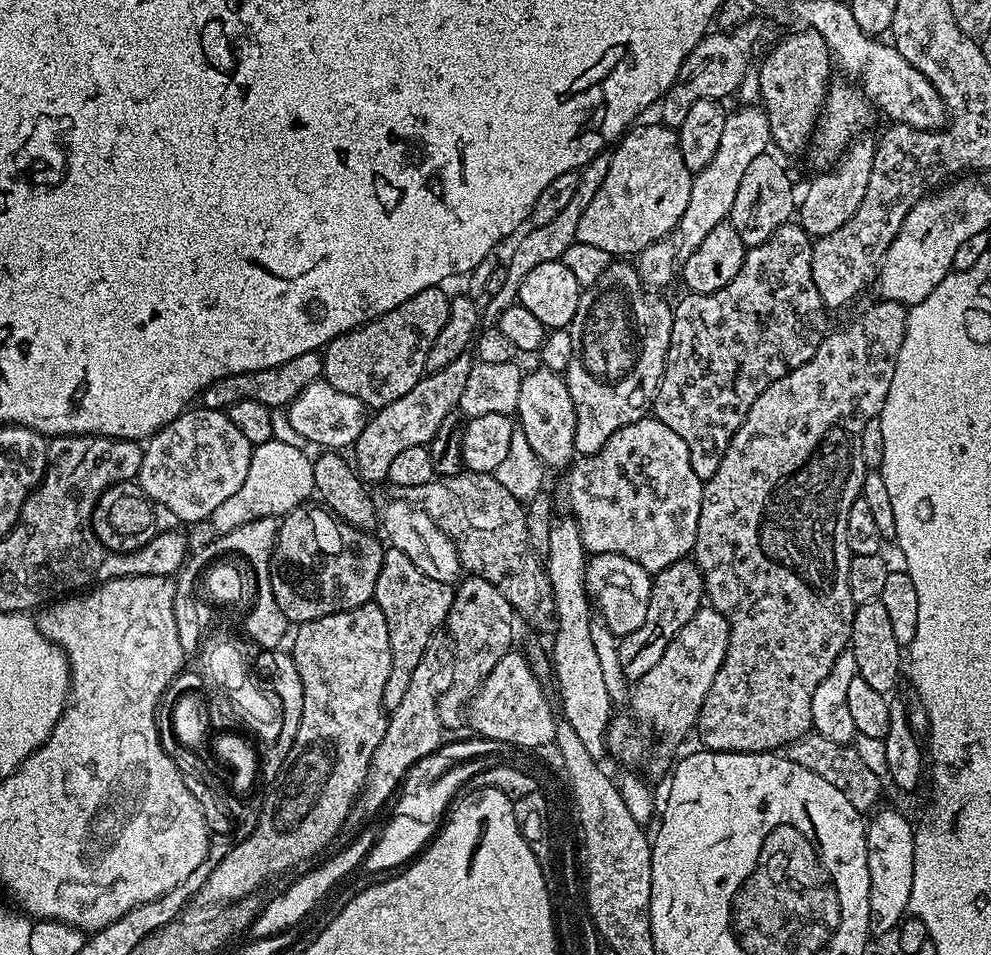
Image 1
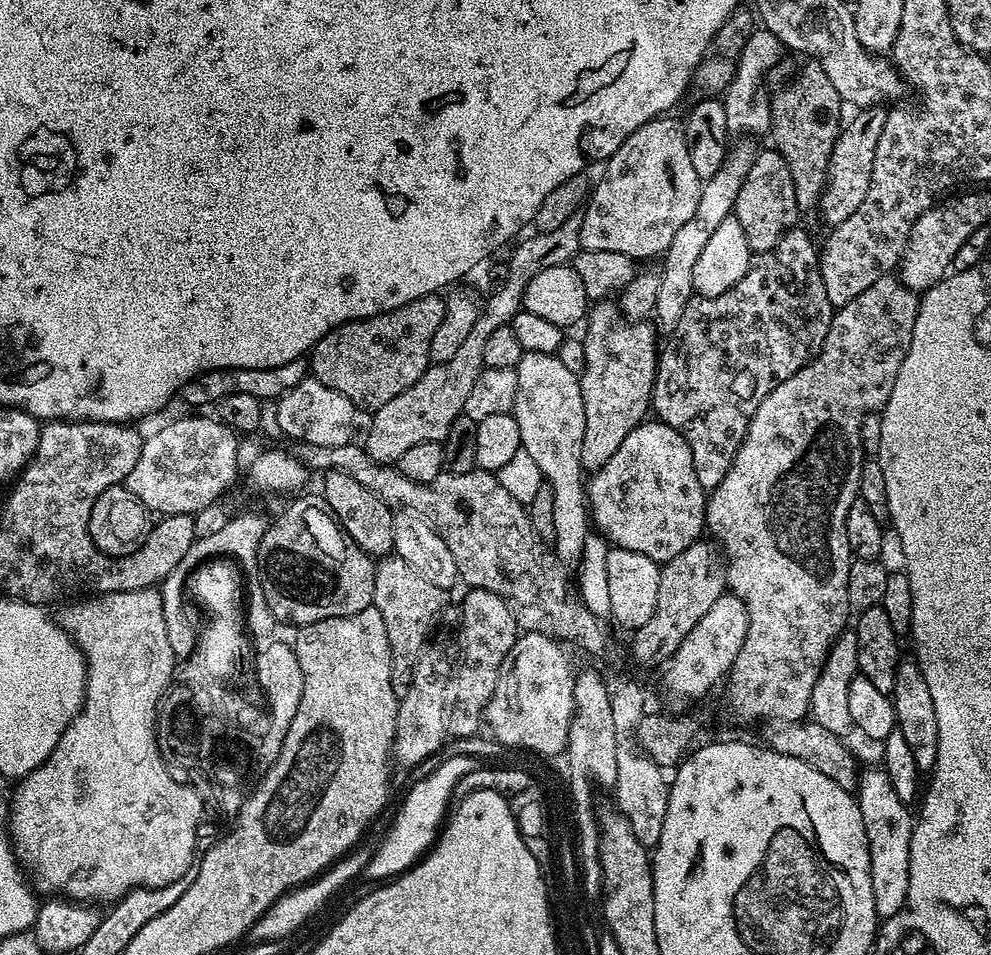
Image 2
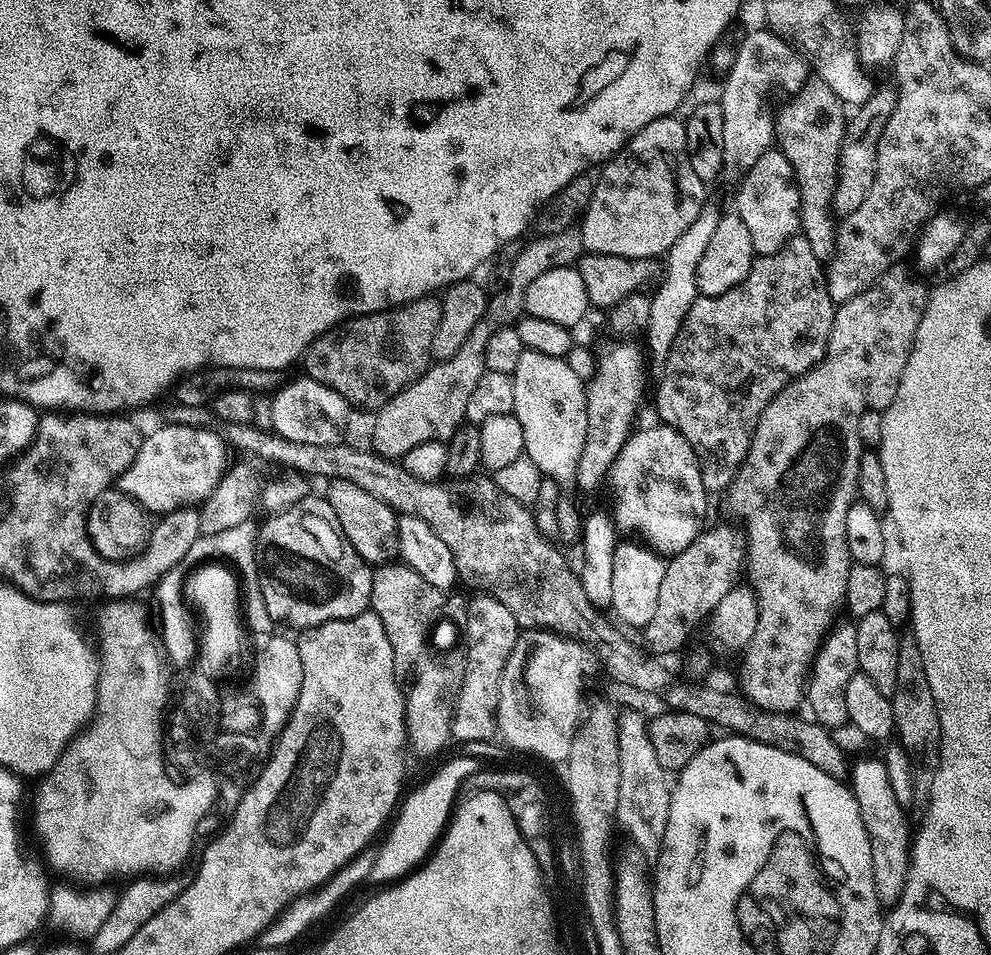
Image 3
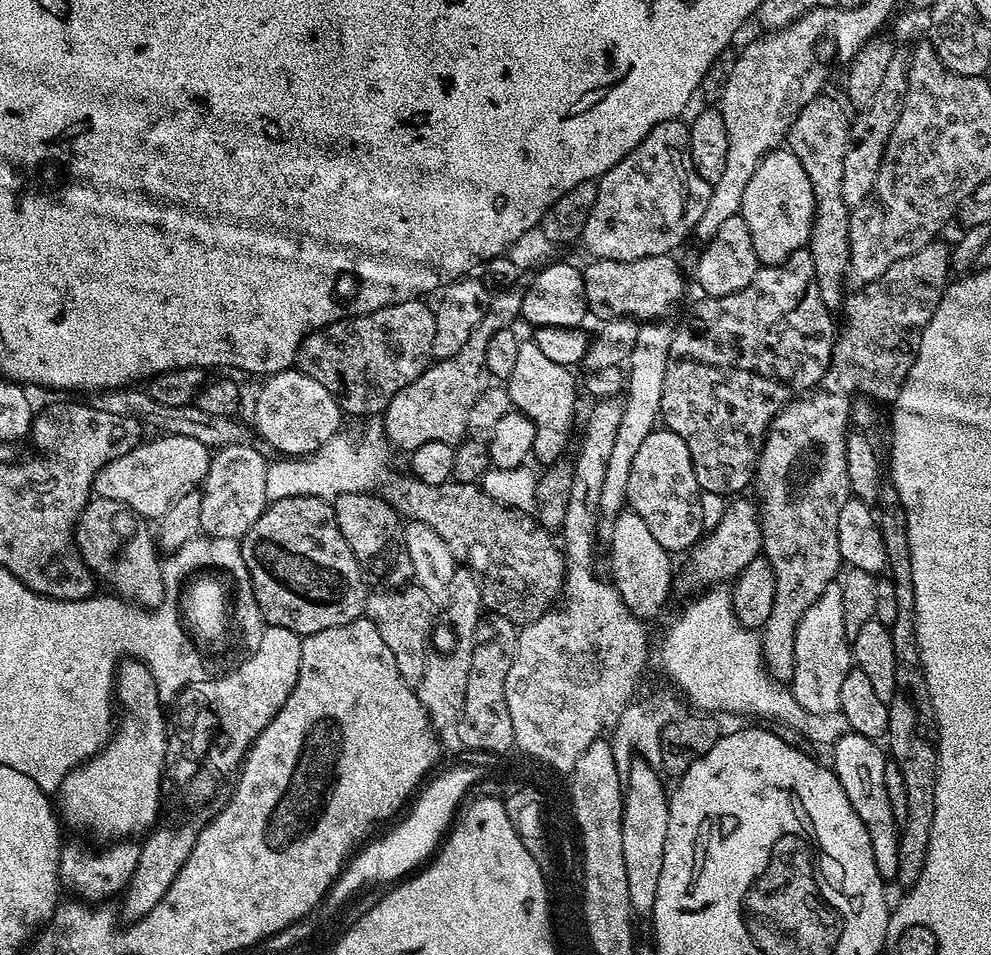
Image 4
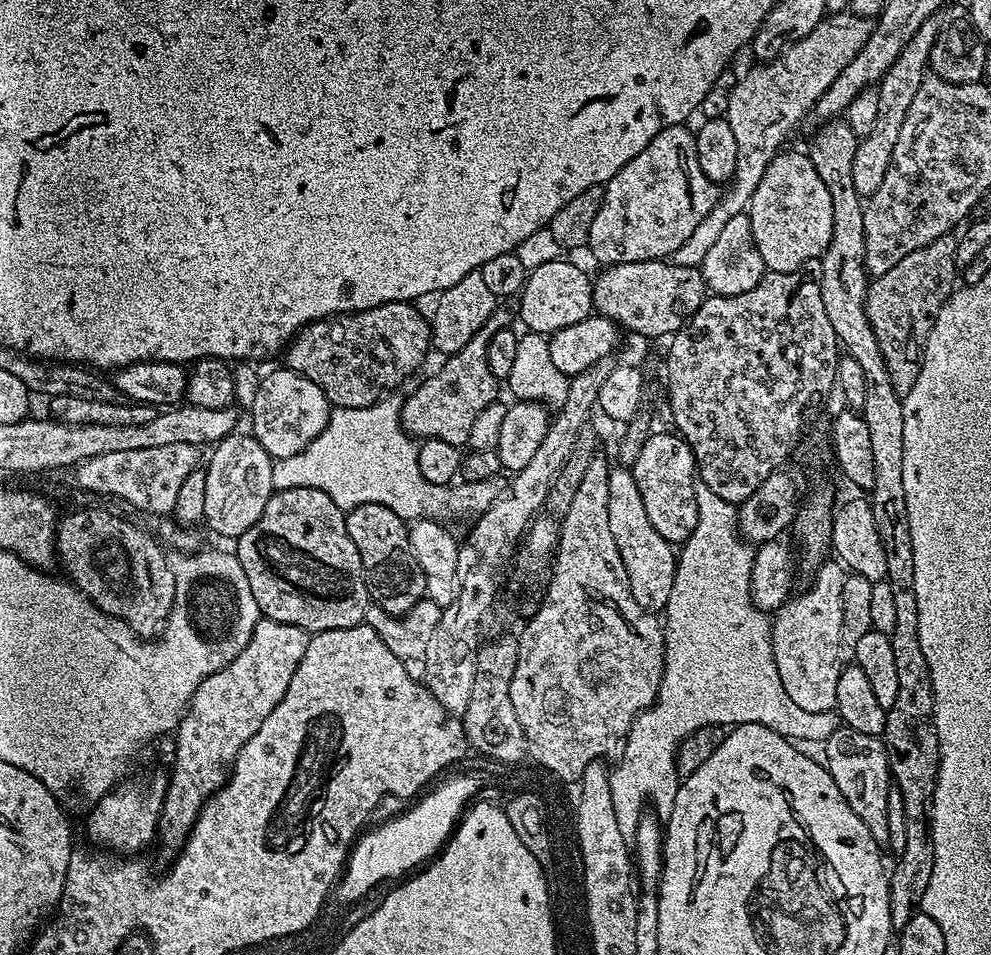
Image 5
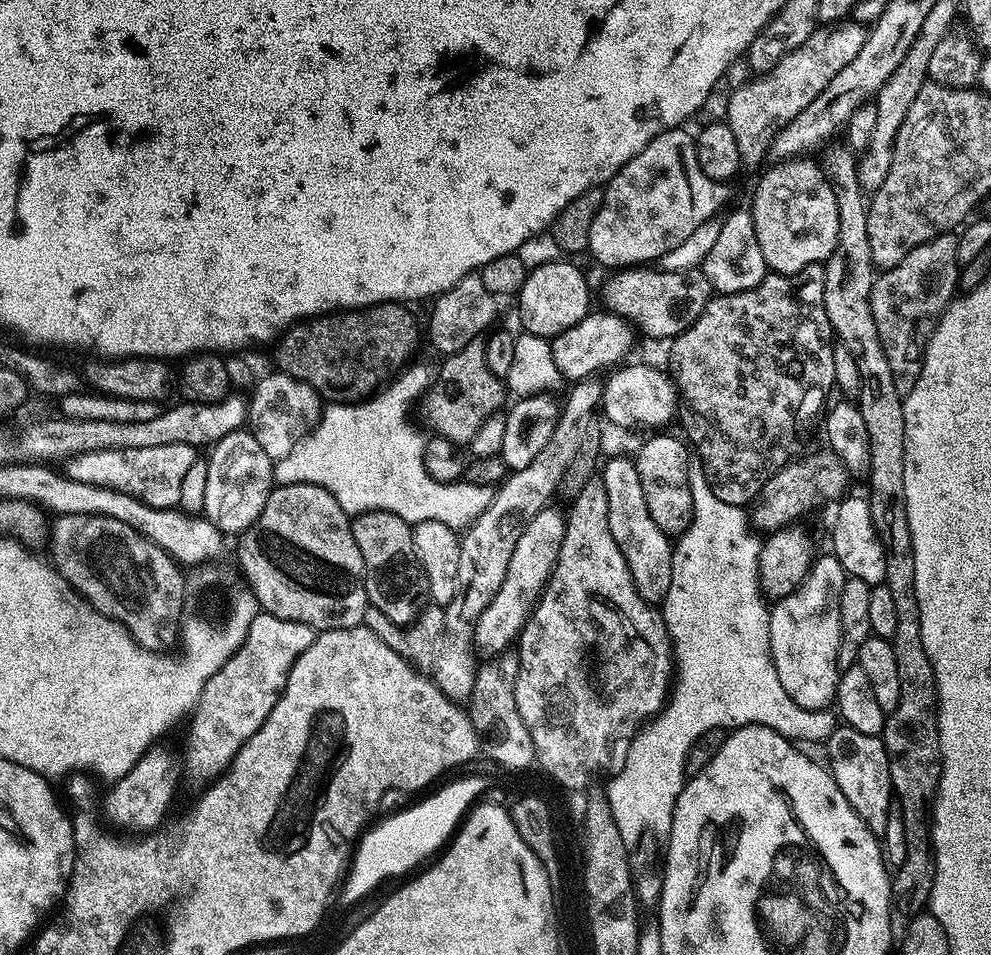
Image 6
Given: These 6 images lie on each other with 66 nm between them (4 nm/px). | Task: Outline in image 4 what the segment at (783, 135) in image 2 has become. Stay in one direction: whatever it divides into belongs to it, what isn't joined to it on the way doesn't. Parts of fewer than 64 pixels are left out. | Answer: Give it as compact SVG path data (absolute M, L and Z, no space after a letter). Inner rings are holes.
M828 95L817 96L797 114L788 131L786 147L794 153L798 162L802 162L802 170L806 170L806 174L810 177L810 184L814 186L816 223L812 226L812 237L808 239L806 247L814 258L814 274L818 278L818 290L822 294L822 302L826 302L828 309L836 310L836 307L839 309L846 300L844 288L846 289L848 267L850 266L850 218L852 213L846 198L842 196L842 169L848 149L850 115L848 116L849 109L843 103L840 105L834 97Z

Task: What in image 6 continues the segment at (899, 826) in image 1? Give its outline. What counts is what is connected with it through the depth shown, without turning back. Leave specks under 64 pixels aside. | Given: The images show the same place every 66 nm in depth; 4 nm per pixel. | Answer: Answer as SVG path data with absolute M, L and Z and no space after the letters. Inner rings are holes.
M838 726L829 734L826 747L828 747L826 764L834 782L838 782L838 790L846 794L846 802L854 806L854 814L858 814L858 818L866 822L870 831L883 834L886 830L888 811L894 802L890 766L883 739L880 736L862 734L847 726Z

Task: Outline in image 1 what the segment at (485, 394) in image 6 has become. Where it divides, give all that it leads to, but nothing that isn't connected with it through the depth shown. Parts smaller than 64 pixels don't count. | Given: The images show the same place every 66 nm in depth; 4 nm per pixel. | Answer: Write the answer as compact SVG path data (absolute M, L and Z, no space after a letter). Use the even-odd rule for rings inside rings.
M465 354L454 358L445 368L436 372L428 372L416 383L414 390L402 394L385 408L375 409L367 417L360 437L356 439L354 453L360 459L358 472L365 481L381 480L387 477L390 462L402 454L402 450L410 450L410 446L428 446L440 432L444 419L451 414L460 403L460 391L466 382L466 374L472 369L474 360ZM368 479L368 480L367 480Z

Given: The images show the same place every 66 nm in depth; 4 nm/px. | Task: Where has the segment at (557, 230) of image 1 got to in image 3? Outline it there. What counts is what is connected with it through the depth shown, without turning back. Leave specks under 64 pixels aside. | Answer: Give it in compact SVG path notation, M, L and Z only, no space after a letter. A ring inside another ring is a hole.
M576 228L553 236L537 235L535 239L529 245L526 244L515 260L511 261L510 278L504 289L489 295L486 310L478 322L480 328L493 328L498 331L502 326L515 325L525 315L524 299L530 282L534 282L534 278L538 278L551 268L570 268L579 265L581 256L586 252L580 233Z

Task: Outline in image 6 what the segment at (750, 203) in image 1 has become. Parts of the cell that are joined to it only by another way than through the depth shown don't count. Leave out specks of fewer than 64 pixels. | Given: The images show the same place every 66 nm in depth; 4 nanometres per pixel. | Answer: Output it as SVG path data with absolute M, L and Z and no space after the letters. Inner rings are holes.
M797 158L775 163L761 178L752 196L750 211L754 218L754 228L758 234L758 244L762 246L762 258L766 258L772 272L789 276L811 264L824 264L830 258L838 242L838 198L832 189L828 173L812 158Z

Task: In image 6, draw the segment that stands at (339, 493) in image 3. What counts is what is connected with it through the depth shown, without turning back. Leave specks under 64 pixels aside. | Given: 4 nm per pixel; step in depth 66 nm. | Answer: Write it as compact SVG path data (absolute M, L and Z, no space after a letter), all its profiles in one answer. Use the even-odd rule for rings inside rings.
M363 512L352 520L354 542L358 542L358 550L362 550L364 571L370 581L368 603L382 610L390 622L401 626L415 624L430 604L426 574L416 557L412 529L413 525L389 512Z

